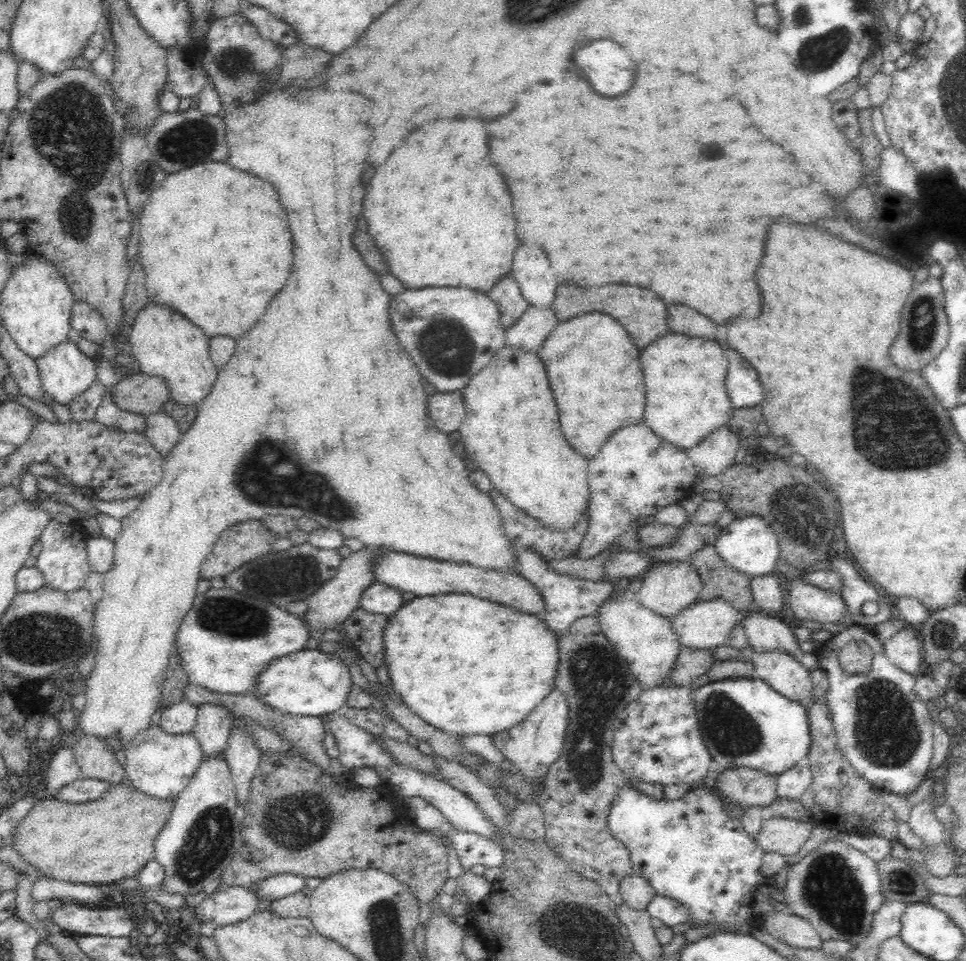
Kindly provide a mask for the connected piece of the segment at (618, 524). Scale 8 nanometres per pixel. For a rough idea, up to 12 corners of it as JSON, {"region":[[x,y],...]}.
{"region":[[648,426],[589,462],[589,528],[576,556],[607,553],[631,523],[688,499],[685,452]]}

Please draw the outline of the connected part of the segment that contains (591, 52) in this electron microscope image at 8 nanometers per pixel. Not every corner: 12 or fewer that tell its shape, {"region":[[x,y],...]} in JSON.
{"region":[[612,40],[574,54],[598,94],[618,96],[634,82],[636,64]]}

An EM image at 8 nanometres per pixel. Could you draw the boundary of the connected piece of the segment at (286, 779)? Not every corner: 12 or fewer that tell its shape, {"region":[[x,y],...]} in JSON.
{"region":[[262,755],[216,890],[376,869],[425,907],[446,847],[386,787]]}

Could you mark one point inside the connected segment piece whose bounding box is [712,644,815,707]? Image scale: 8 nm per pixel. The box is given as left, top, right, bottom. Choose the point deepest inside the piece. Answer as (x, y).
(784, 674)

